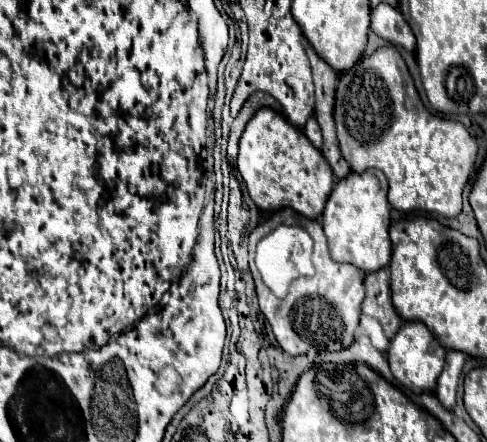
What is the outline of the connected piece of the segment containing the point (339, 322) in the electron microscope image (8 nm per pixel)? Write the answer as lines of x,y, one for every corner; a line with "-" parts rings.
324,262
312,278
296,278
286,298
276,298
272,294
272,290
262,282
256,266
250,266
250,270
256,282
260,310
274,328
272,332
282,350
298,356
306,354
310,348
316,348
318,352
336,352
352,344
360,320
360,304
364,300
360,270
348,270
348,264
332,266
332,262

